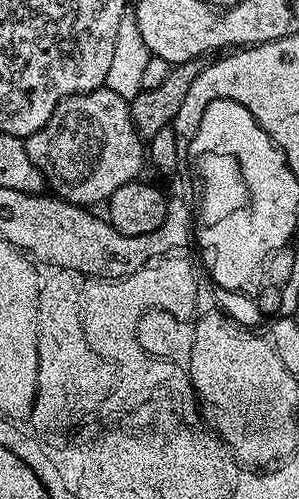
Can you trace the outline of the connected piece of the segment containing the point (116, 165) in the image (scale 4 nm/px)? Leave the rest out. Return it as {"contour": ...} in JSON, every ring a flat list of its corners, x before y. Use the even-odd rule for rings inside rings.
{"contour":[[106,87,83,95,70,95,54,110,52,117,36,133,25,136,28,157,40,169,45,186,59,199,89,208,90,203,105,204,120,185,135,182,144,167,144,140,132,121,130,104]]}

